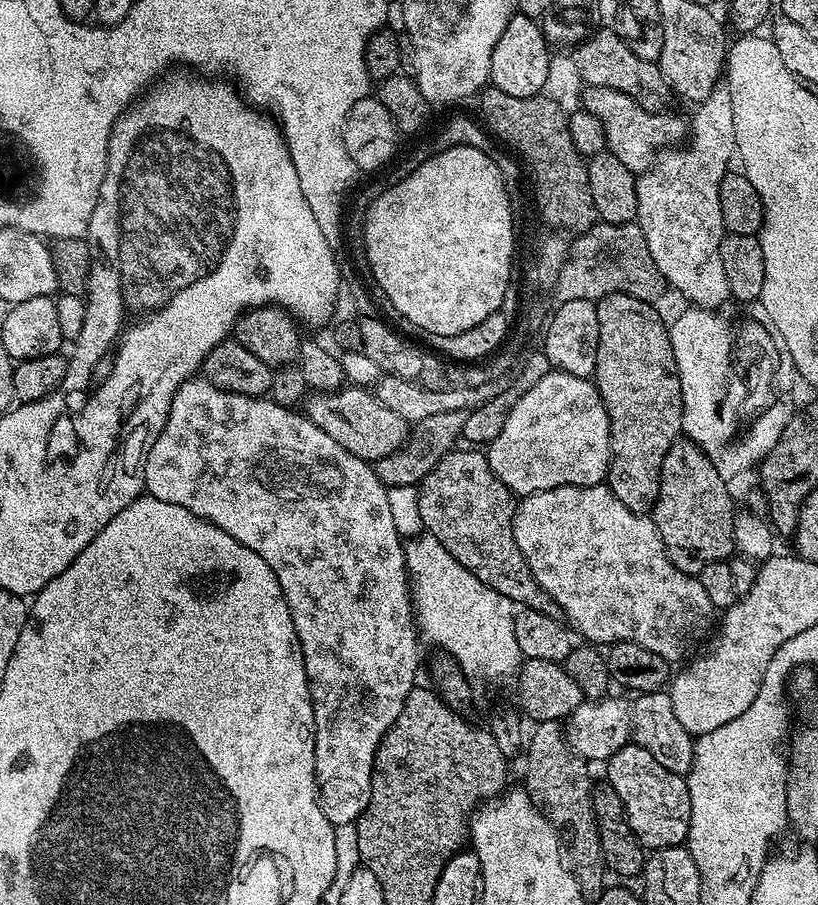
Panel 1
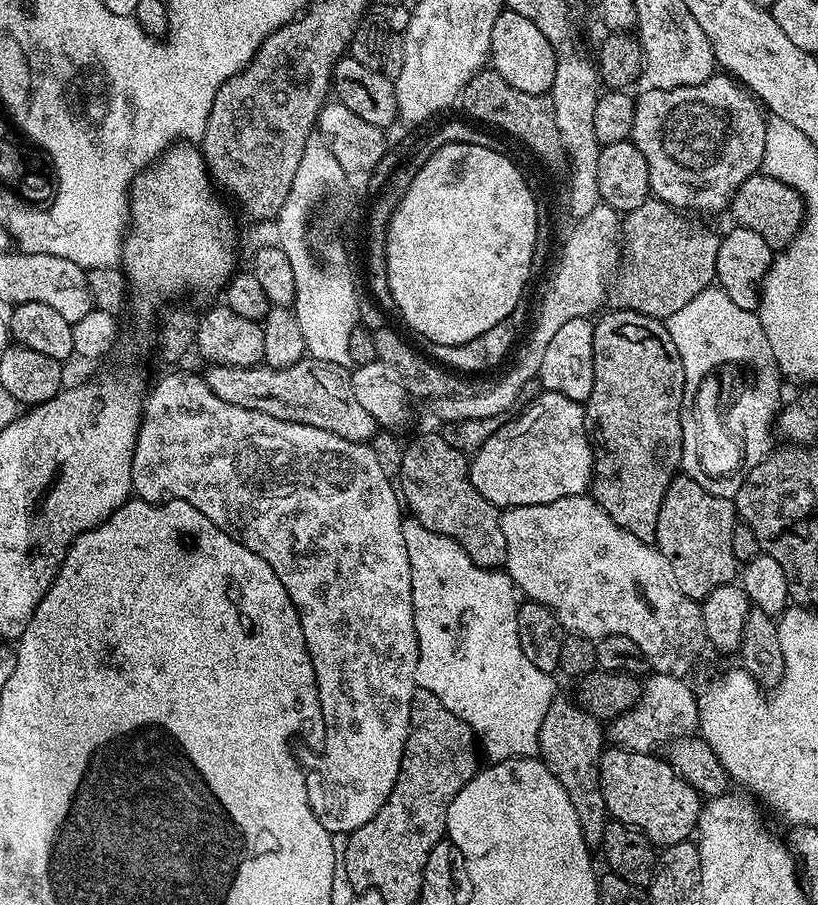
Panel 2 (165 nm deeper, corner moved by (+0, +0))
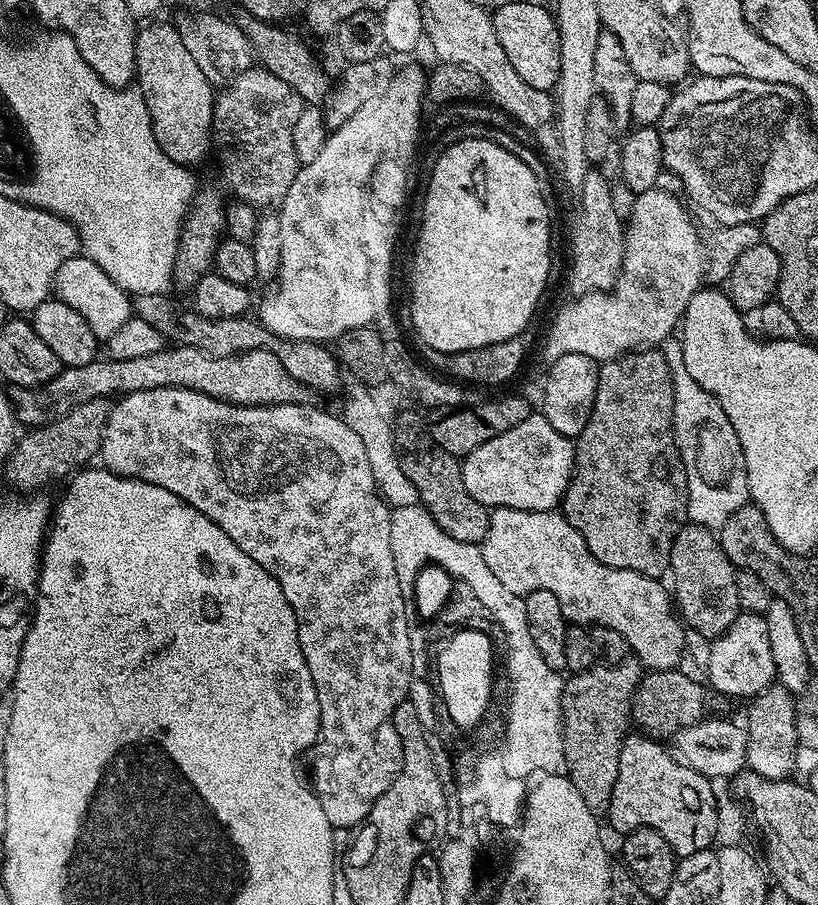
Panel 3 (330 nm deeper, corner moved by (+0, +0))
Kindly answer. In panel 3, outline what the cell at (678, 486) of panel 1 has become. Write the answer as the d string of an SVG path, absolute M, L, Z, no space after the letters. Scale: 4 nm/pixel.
M691 522L685 523L674 538L668 567L670 577L672 576L670 592L678 615L691 631L693 628L698 635L705 636L705 641L711 642L721 636L730 626L730 622L740 616L735 581L738 568L722 550L720 537L713 529Z

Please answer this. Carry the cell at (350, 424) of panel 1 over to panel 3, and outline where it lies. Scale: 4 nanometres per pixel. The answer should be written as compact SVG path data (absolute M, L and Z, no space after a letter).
M181 344L165 346L158 350L158 354L146 354L142 358L97 358L86 366L61 367L60 373L42 386L13 387L10 399L17 421L21 425L28 424L24 426L29 429L34 429L62 419L67 412L82 406L84 402L128 396L131 392L151 388L189 388L215 400L225 400L227 404L247 408L267 404L306 404L314 396L312 389L290 378L280 359L264 348L244 352L241 356L218 358Z

